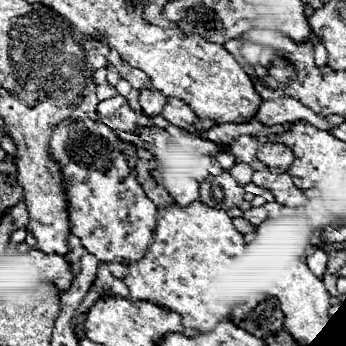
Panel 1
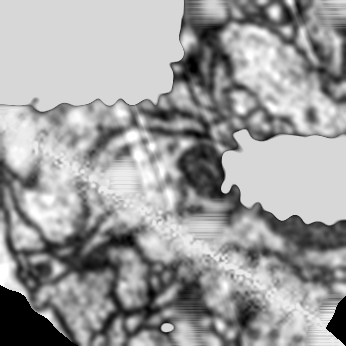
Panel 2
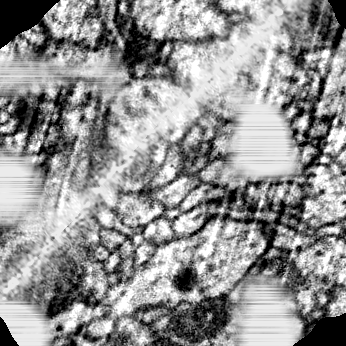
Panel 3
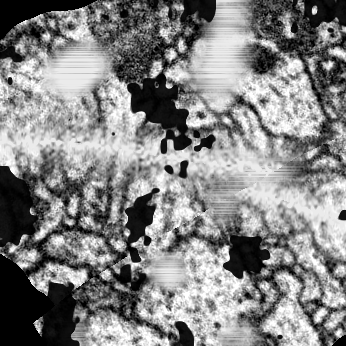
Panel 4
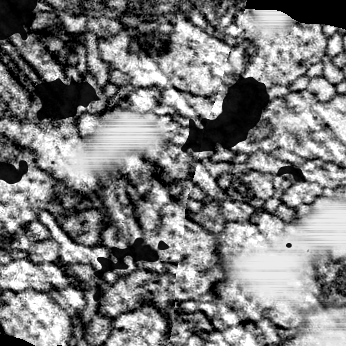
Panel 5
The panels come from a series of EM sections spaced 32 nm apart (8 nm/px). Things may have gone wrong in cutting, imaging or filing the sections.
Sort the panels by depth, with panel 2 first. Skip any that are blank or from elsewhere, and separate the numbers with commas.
2, 1, 3, 4, 5

